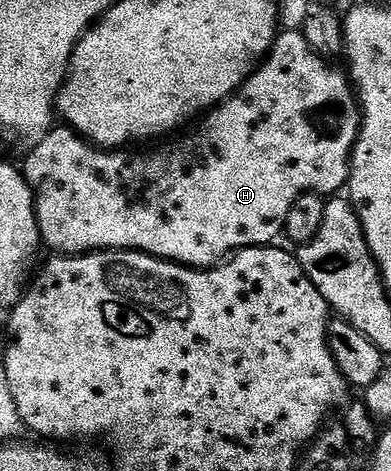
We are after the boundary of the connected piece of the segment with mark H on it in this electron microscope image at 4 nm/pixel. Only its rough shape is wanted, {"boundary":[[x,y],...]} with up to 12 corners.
{"boundary":[[283,30],[163,151],[29,148],[43,244],[209,269],[347,186],[345,70]]}

